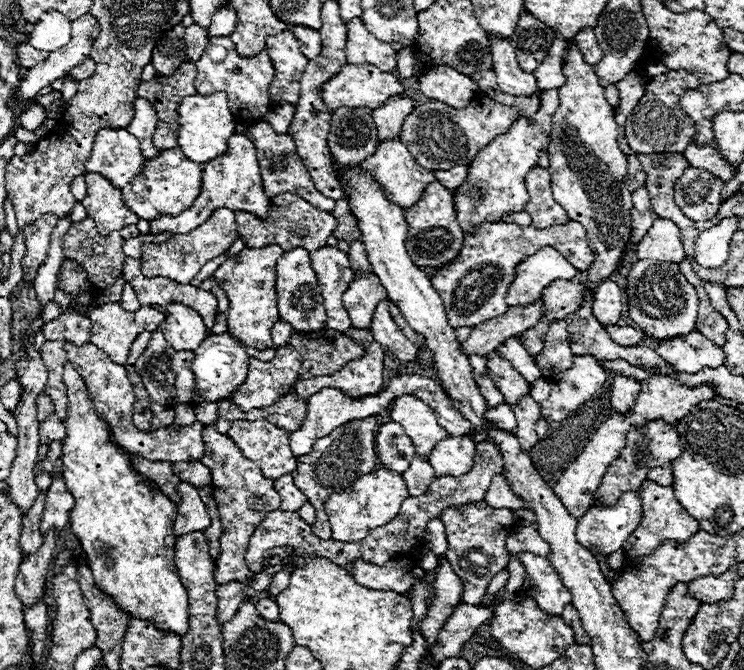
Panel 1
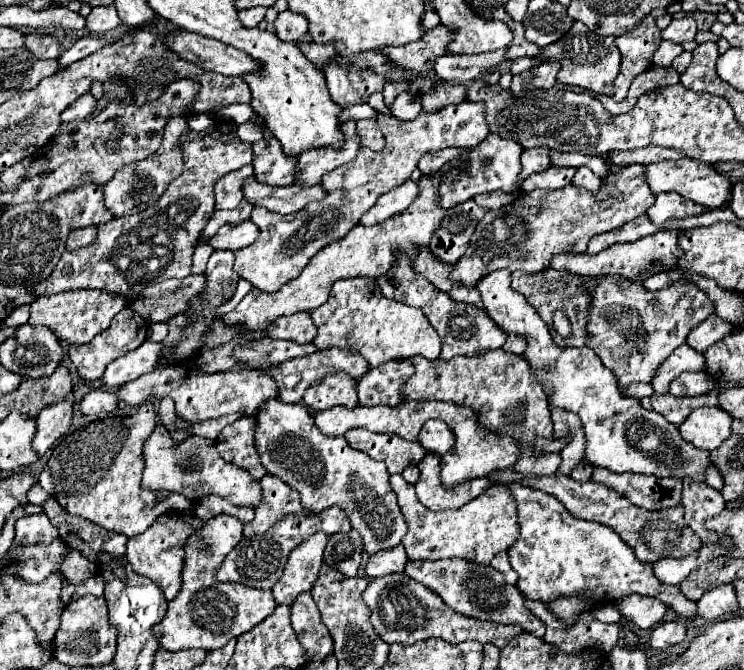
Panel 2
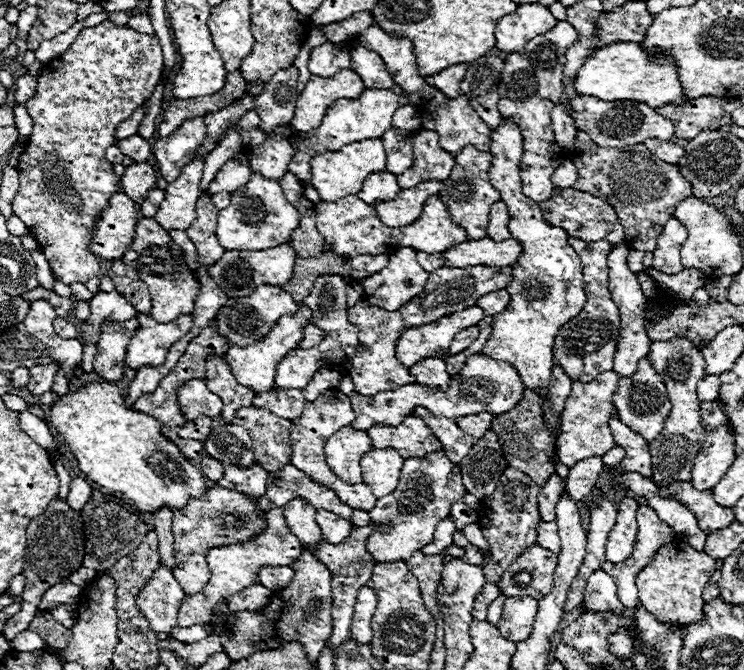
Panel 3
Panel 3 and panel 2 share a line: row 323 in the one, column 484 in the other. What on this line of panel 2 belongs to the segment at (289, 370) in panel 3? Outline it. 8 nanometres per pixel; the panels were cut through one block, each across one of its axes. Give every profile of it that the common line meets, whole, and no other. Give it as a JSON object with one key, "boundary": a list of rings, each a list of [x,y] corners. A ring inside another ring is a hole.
{"boundary":[[[398,254],[398,262],[394,264],[394,268],[390,268],[386,274],[382,274],[376,282],[386,298],[406,302],[410,306],[420,308],[426,314],[426,318],[430,320],[430,324],[434,326],[434,330],[438,332],[438,336],[442,340],[440,356],[446,360],[450,360],[452,356],[458,356],[458,354],[474,356],[482,350],[500,348],[508,338],[508,334],[504,330],[494,326],[494,320],[482,308],[478,308],[474,304],[466,304],[466,302],[456,302],[448,294],[430,286],[430,282],[426,282],[422,276],[416,276],[412,270],[412,264],[402,254]]]}

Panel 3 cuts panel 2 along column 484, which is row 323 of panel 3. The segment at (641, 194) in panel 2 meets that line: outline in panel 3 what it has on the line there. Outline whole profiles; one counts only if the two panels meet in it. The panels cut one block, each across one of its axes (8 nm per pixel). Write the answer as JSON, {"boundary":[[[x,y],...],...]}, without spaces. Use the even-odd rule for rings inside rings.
{"boundary":[[[262,284],[260,288],[256,288],[250,296],[246,298],[234,298],[230,300],[230,304],[222,306],[218,310],[216,320],[216,330],[232,344],[232,346],[250,346],[258,340],[262,340],[272,326],[276,324],[276,320],[284,314],[294,314],[298,310],[298,304],[292,300],[292,296],[288,292],[284,292],[280,286],[270,286],[270,284]]]}

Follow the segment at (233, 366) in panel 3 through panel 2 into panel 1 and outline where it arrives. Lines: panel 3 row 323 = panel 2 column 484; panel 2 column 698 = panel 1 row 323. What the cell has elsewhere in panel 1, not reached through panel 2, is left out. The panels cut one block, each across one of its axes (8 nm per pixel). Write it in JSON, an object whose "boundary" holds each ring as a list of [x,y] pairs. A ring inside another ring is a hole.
{"boundary":[[[570,220],[568,224],[550,226],[544,230],[538,230],[534,226],[518,226],[518,224],[494,224],[484,222],[476,230],[474,236],[464,234],[464,246],[456,260],[438,270],[430,282],[438,296],[444,302],[444,308],[448,312],[448,324],[452,328],[460,326],[478,326],[484,320],[490,320],[494,316],[502,316],[508,310],[506,304],[506,292],[516,276],[516,266],[538,252],[544,246],[556,248],[578,272],[586,272],[590,268],[594,256],[586,240],[586,230],[582,224]]]}

